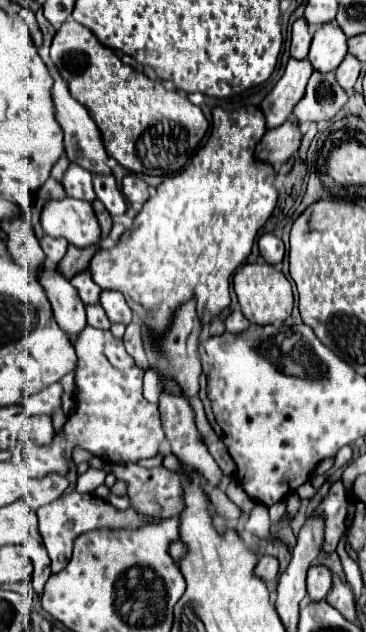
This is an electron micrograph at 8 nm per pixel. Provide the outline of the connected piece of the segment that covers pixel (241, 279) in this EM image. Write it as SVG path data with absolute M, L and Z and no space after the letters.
M245 263L237 269L233 277L233 289L237 293L243 315L257 325L269 325L275 321L285 321L293 309L293 291L287 277L267 263Z

